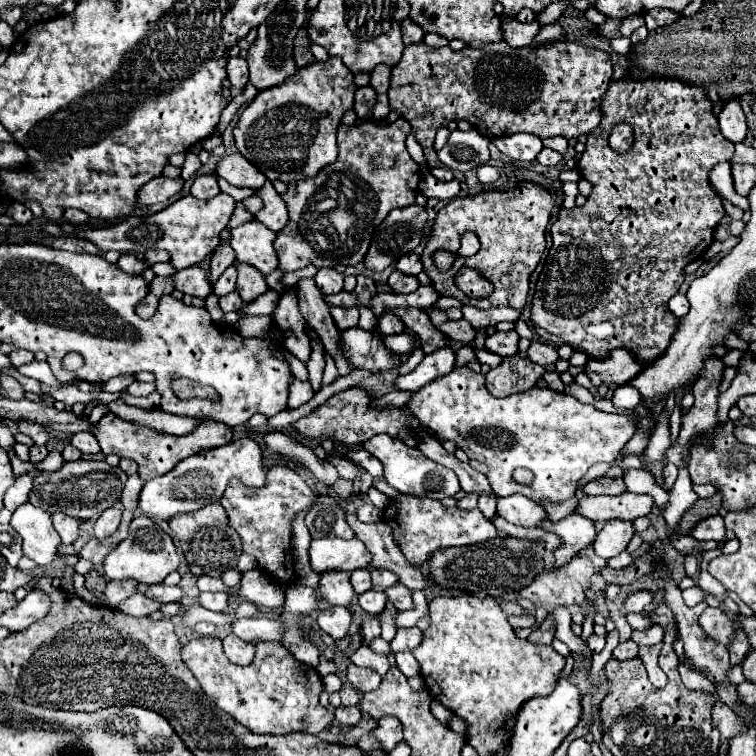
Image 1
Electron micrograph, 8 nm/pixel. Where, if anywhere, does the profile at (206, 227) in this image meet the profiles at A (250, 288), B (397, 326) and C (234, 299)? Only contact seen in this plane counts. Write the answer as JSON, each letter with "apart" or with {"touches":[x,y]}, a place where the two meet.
{"A":"apart","B":"apart","C":"apart"}

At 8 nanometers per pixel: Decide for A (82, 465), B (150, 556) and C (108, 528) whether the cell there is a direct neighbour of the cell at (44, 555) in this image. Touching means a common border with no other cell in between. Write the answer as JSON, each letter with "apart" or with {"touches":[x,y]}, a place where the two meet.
{"A":{"touches":[39,507]},"B":"apart","C":"apart"}

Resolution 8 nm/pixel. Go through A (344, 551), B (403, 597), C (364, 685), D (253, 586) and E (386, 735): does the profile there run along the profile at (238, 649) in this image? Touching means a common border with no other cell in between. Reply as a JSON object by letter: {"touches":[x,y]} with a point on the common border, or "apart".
{"A":"apart","B":"apart","C":"apart","D":"apart","E":"apart"}

